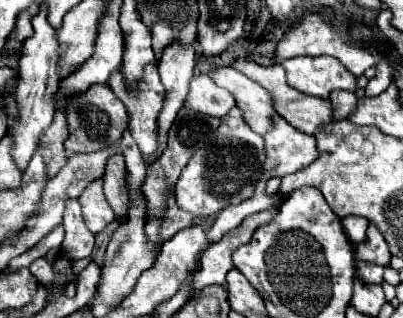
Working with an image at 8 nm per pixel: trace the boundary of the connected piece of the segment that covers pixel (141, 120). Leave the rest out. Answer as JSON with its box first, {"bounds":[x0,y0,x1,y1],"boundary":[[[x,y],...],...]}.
{"bounds":[108,68,166,158],"boundary":[[[150,68],[146,72],[146,84],[142,84],[142,96],[138,100],[130,100],[126,92],[122,92],[122,76],[118,76],[118,70],[114,76],[110,76],[108,86],[116,92],[116,96],[124,102],[130,118],[130,132],[134,132],[134,140],[146,158],[156,158],[160,144],[158,144],[158,114],[162,110],[166,90],[160,82],[158,70]]]}

